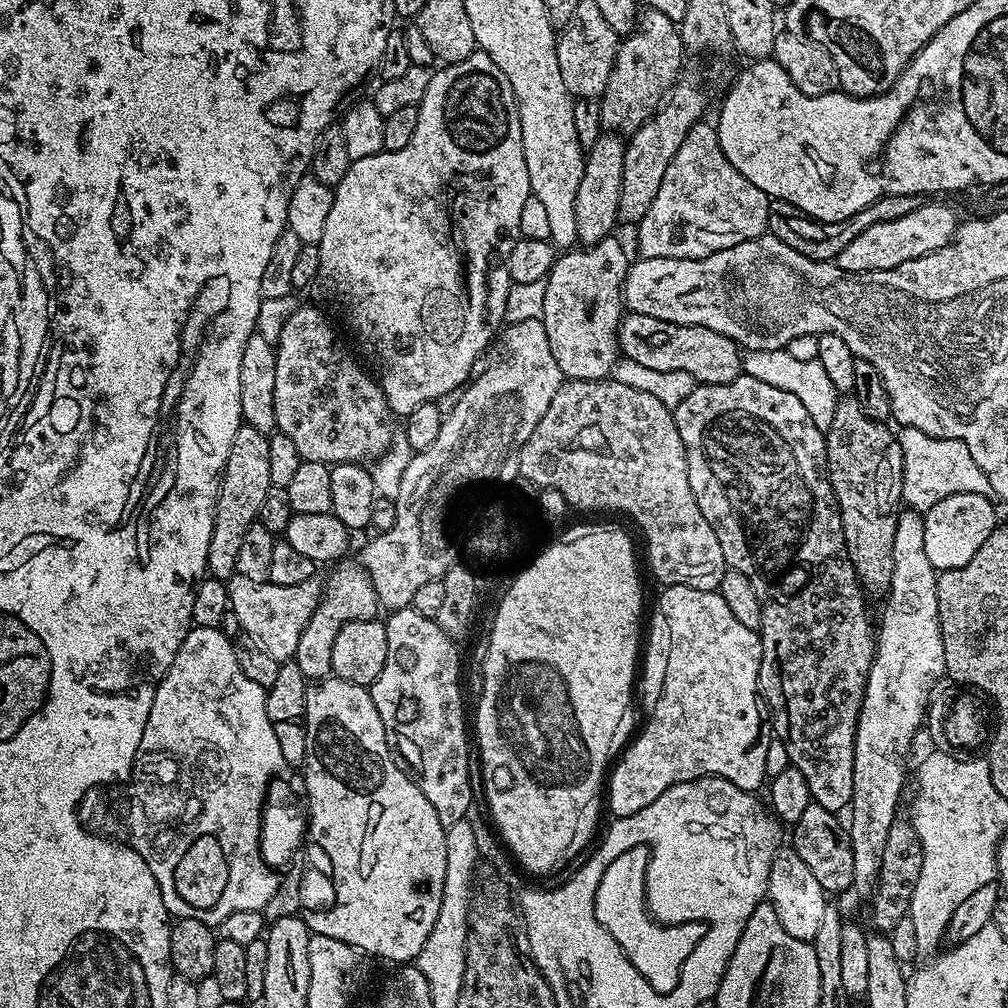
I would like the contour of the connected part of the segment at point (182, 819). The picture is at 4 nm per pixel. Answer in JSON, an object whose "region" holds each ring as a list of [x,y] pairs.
{"region":[[[197,628],[188,631],[182,646],[178,646],[178,654],[174,654],[174,662],[170,662],[170,670],[156,686],[154,706],[150,706],[150,718],[146,718],[146,730],[142,730],[142,742],[138,742],[136,762],[132,766],[130,777],[132,797],[128,800],[128,840],[127,843],[150,866],[150,874],[158,882],[158,890],[162,894],[162,902],[166,906],[169,917],[198,918],[202,922],[218,926],[222,918],[234,914],[234,910],[254,910],[263,912],[266,902],[278,890],[281,877],[277,869],[263,860],[260,853],[260,822],[263,818],[264,799],[268,792],[268,784],[276,779],[285,767],[282,750],[278,746],[278,738],[274,734],[274,726],[270,718],[266,718],[266,689],[258,686],[258,682],[246,678],[242,674],[242,666],[238,666],[236,644],[233,637],[222,634],[219,628]]]}

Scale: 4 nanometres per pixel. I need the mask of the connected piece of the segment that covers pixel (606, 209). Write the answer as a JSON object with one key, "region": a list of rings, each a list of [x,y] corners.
{"region":[[[601,134],[598,142],[587,149],[580,169],[578,198],[574,199],[572,217],[576,223],[575,239],[587,246],[603,236],[613,235],[612,227],[618,224],[622,198],[622,162],[626,140],[620,134]]]}

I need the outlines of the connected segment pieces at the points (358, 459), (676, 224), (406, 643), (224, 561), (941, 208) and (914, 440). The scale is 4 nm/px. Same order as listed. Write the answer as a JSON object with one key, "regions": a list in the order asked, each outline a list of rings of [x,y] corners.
{"regions":[[[[298,306],[284,317],[282,334],[274,346],[274,418],[276,428],[294,442],[301,460],[334,464],[364,464],[374,462],[392,444],[394,414],[388,409],[377,377],[352,357],[352,352],[336,337],[332,328],[320,325],[316,308]]],[[[708,122],[695,124],[686,134],[678,154],[674,154],[674,162],[670,162],[666,169],[662,186],[658,186],[658,195],[654,202],[650,202],[650,210],[646,210],[635,229],[639,255],[646,258],[701,260],[718,250],[738,246],[738,242],[746,242],[768,232],[769,203],[770,197],[766,193],[758,190],[754,182],[746,182],[744,175],[730,166],[726,154],[722,154],[715,127]]],[[[411,606],[395,609],[391,613],[392,617],[384,620],[386,626],[386,666],[382,666],[382,674],[378,674],[376,681],[370,685],[370,691],[374,698],[374,706],[378,706],[378,714],[382,717],[382,726],[386,730],[386,742],[393,753],[398,757],[399,763],[410,773],[415,780],[418,790],[426,794],[430,801],[430,806],[438,814],[438,818],[444,824],[445,829],[454,826],[454,822],[465,819],[472,808],[472,768],[468,765],[468,744],[470,748],[470,728],[464,725],[464,696],[460,693],[460,652],[456,649],[457,641],[453,637],[447,636],[438,626],[435,618],[426,614],[418,614]]],[[[243,423],[238,434],[234,434],[230,458],[226,458],[224,474],[220,478],[220,493],[216,499],[216,517],[208,551],[207,575],[211,579],[227,582],[231,576],[236,575],[238,549],[242,546],[242,537],[252,524],[259,521],[262,502],[266,502],[266,494],[272,488],[268,436],[254,430],[254,426]]],[[[921,203],[919,208],[910,210],[910,214],[902,218],[894,218],[894,222],[877,222],[862,230],[858,238],[846,245],[846,250],[838,254],[834,263],[843,272],[873,272],[874,270],[890,270],[894,266],[902,266],[902,262],[910,262],[914,258],[922,258],[922,254],[930,254],[942,246],[946,246],[956,235],[958,219],[956,212],[948,204]]],[[[901,427],[898,439],[902,446],[902,500],[913,512],[929,512],[950,494],[982,494],[992,496],[990,478],[982,474],[982,466],[974,462],[970,450],[960,440],[934,438],[922,430]]]]}

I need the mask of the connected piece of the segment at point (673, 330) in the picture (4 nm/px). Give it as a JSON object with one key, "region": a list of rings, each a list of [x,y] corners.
{"region":[[[628,312],[621,319],[616,341],[620,343],[620,356],[623,359],[633,360],[652,370],[684,370],[692,375],[696,382],[702,384],[734,382],[734,378],[742,375],[740,345],[726,338],[726,334],[706,330],[706,326],[662,322],[646,314]]]}

